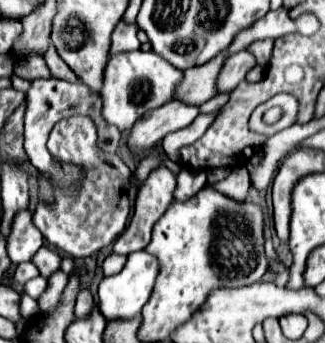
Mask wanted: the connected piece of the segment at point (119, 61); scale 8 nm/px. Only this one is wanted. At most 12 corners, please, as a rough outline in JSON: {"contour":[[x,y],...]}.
{"contour":[[145,51],[109,57],[103,117],[123,133],[169,103],[183,73]]}

